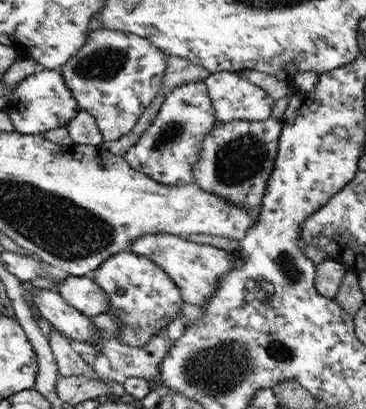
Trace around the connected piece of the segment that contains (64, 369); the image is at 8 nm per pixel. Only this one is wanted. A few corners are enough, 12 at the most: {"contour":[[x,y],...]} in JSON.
{"contour":[[56,330],[50,343],[60,376],[100,378]]}

